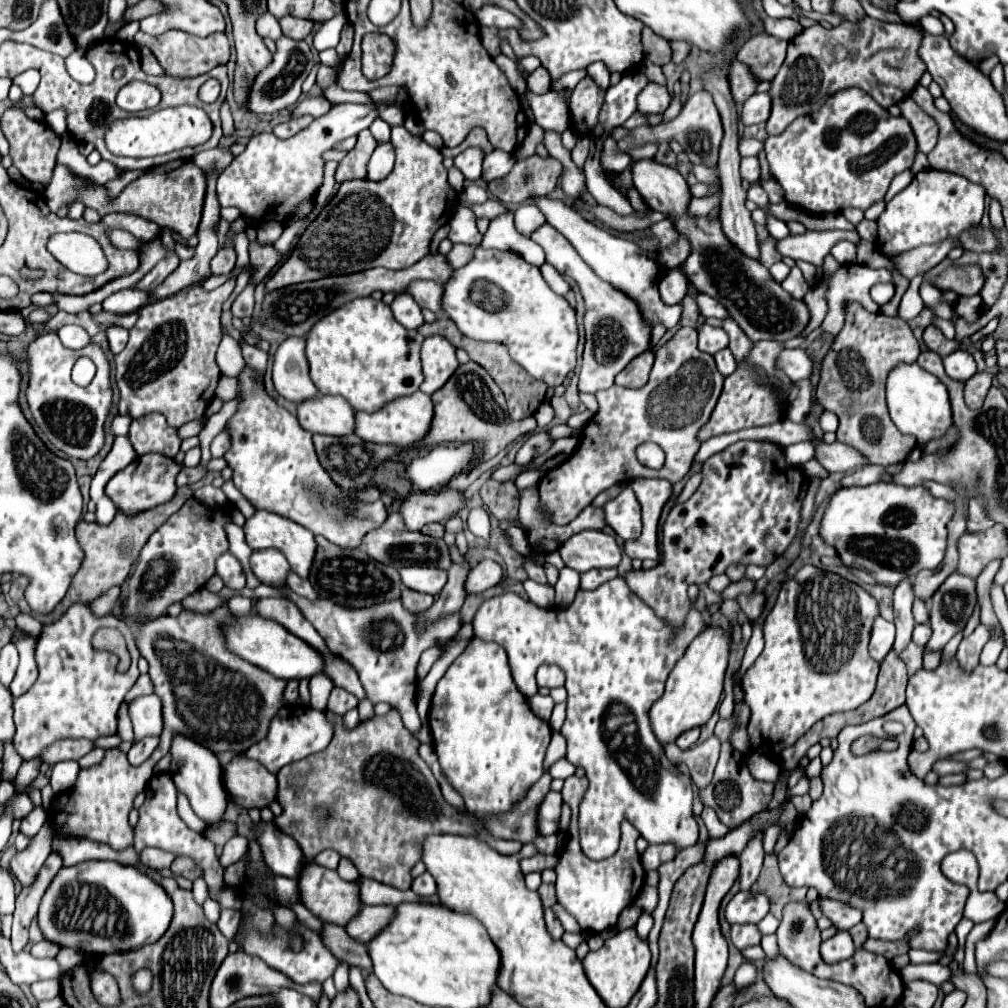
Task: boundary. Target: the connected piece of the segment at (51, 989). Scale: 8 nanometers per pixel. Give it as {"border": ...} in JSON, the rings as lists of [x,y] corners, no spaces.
{"border":[[[42,980],[42,982],[34,982],[30,986],[32,990],[32,996],[36,998],[36,1002],[42,1002],[42,1000],[52,1000],[54,996],[60,994],[60,986],[56,980]]]}

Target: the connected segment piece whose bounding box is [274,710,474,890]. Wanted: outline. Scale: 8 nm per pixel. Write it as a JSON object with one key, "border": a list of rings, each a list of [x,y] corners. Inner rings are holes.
{"border":[[[324,710],[324,714],[334,726],[332,742],[326,750],[306,756],[304,760],[288,764],[280,770],[278,800],[284,812],[280,818],[274,818],[274,824],[300,844],[308,860],[330,848],[336,850],[340,856],[350,858],[362,878],[372,878],[406,890],[412,884],[412,864],[422,858],[422,846],[428,836],[470,836],[474,828],[454,806],[450,806],[442,798],[434,774],[418,756],[420,742],[404,728],[396,710],[390,710],[386,716],[376,716],[372,720],[360,722],[352,730],[344,726],[342,716],[330,714],[330,710]]]}

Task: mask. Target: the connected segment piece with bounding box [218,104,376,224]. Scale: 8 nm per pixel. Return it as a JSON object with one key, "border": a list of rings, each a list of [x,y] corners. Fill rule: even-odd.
{"border":[[[336,104],[332,110],[316,120],[304,130],[300,130],[296,136],[280,140],[274,134],[256,134],[250,138],[246,150],[232,160],[228,168],[218,176],[218,202],[220,206],[234,206],[242,212],[244,218],[248,220],[262,220],[262,222],[280,222],[286,224],[288,216],[302,204],[314,204],[314,196],[318,188],[324,182],[324,158],[322,154],[332,150],[338,142],[350,138],[354,132],[362,132],[372,124],[376,118],[376,108],[374,106],[364,106],[364,104]]]}

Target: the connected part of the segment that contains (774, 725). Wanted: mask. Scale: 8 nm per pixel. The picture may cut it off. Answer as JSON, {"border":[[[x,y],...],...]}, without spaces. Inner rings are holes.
{"border":[[[804,566],[794,578],[784,582],[774,608],[764,620],[766,646],[756,662],[742,676],[744,702],[752,710],[748,722],[748,738],[754,752],[774,758],[778,762],[782,748],[794,746],[796,740],[812,728],[812,724],[828,714],[848,712],[870,700],[880,670],[880,664],[874,662],[868,654],[872,624],[878,614],[880,608],[876,598],[872,598],[862,586],[834,572]]]}

